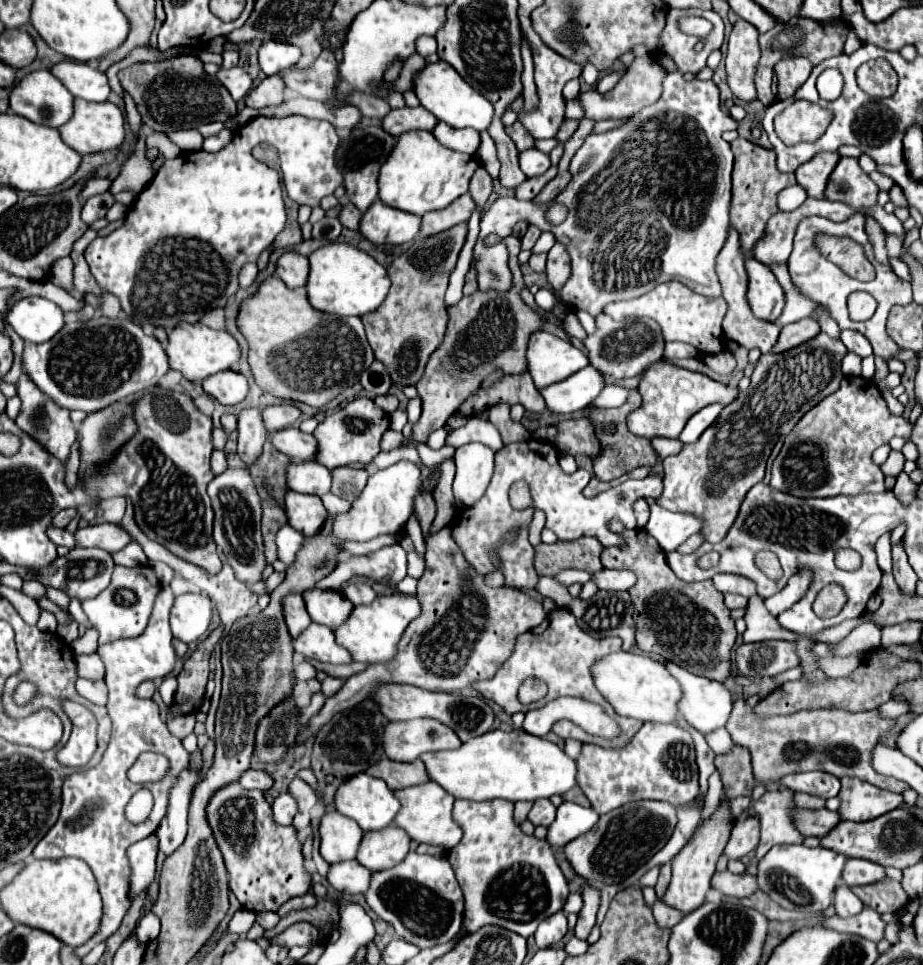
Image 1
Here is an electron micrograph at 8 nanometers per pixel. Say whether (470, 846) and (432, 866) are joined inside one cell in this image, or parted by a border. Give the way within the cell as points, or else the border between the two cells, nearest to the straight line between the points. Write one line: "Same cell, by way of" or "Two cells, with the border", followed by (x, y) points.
Two cells, with the border (446, 856), (463, 890), (465, 906), (462, 928)

